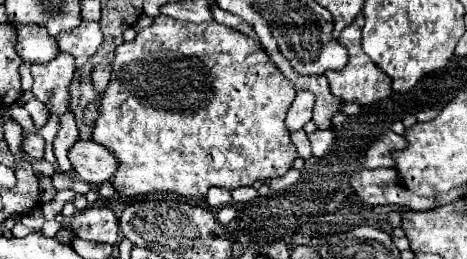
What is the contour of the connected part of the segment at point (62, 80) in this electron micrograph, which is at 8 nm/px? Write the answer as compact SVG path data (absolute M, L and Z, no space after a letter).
M58 52L58 56L46 64L32 64L30 72L34 78L32 94L36 100L44 102L52 108L52 118L44 128L38 130L38 134L46 140L46 154L44 160L56 164L52 142L58 132L58 118L62 112L68 112L68 84L74 76L74 56L68 52Z

